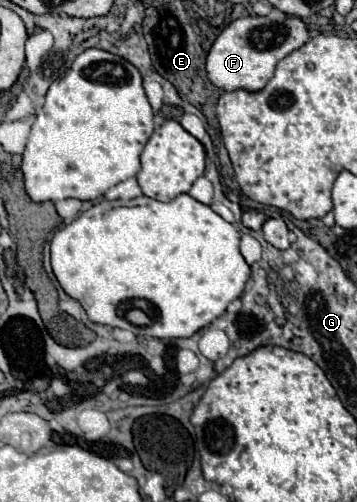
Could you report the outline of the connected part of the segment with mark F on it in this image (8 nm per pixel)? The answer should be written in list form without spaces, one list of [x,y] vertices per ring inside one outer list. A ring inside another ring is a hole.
[[[246,16],[232,20],[212,44],[206,58],[208,80],[222,90],[262,90],[274,76],[276,64],[308,42],[308,26],[296,16]]]

